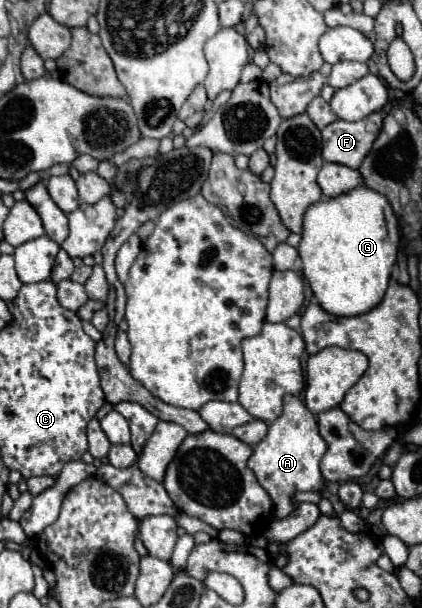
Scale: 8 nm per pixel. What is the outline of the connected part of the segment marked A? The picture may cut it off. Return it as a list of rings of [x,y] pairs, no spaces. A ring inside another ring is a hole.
[[[284,396],[284,412],[270,424],[268,434],[254,446],[248,460],[260,486],[268,492],[274,504],[274,516],[286,518],[294,512],[294,494],[304,490],[324,490],[326,482],[320,474],[320,460],[326,452],[326,442],[318,434],[316,416],[306,408],[298,396]]]

